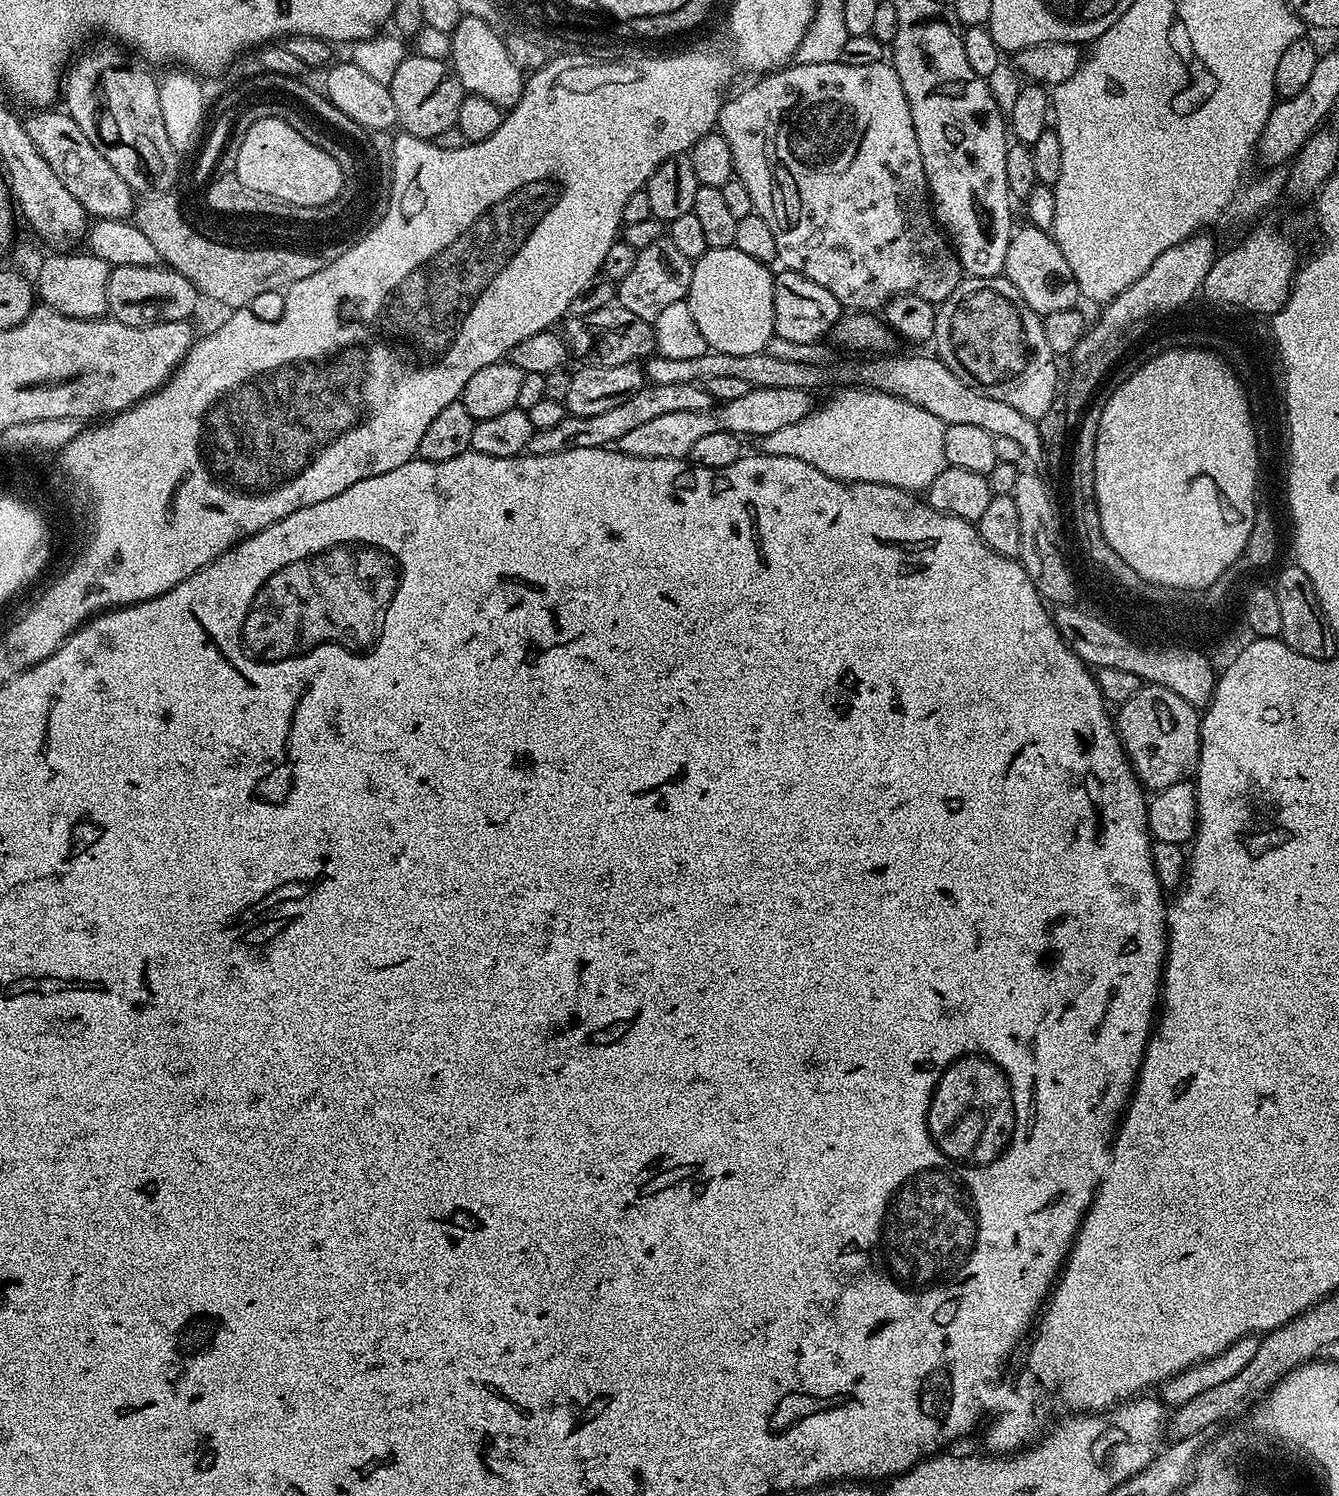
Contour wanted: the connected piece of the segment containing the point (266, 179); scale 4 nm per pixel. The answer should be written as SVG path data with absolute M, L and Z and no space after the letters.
M277 117L254 122L242 138L235 176L250 190L274 194L282 202L296 206L322 206L334 202L344 186L344 174L338 162L306 138L286 121Z

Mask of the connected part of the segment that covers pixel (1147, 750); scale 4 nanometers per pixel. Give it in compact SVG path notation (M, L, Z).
M1148 684L1119 705L1117 712L1120 713L1114 716L1116 734L1124 746L1124 755L1132 765L1136 779L1145 789L1159 790L1174 786L1195 773L1200 757L1201 713L1190 706L1186 698L1178 698L1174 690Z

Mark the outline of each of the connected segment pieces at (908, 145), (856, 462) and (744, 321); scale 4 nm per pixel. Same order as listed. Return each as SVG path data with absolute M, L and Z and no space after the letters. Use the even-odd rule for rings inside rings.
M839 62L834 64L798 64L793 63L791 66L785 66L779 70L773 70L767 74L761 75L757 84L752 84L749 88L744 88L736 97L725 99L724 104L720 108L720 118L718 121L718 131L726 138L726 142L730 142L730 154L734 154L734 166L736 167L735 179L742 182L742 186L746 186L746 190L750 193L750 202L752 203L752 211L757 216L766 218L766 222L775 225L778 218L776 217L776 184L780 184L780 224L774 227L774 242L776 243L776 260L779 261L787 271L797 272L806 278L810 278L810 282L818 282L818 286L822 286L826 290L830 290L830 294L834 294L834 298L838 298L841 309L855 310L858 312L875 313L877 310L883 309L884 303L891 300L892 297L900 295L901 292L906 294L914 294L923 300L929 300L931 304L937 306L944 303L945 298L960 285L962 279L962 269L960 259L956 257L956 253L949 241L946 239L945 233L938 227L938 221L934 215L934 209L930 203L930 193L928 191L928 179L924 173L922 166L922 154L918 146L918 138L914 130L914 118L910 114L910 106L906 94L902 90L902 82L898 78L895 68L891 63L881 62L874 66L846 66Z
M844 386L824 408L813 407L806 421L808 432L785 430L770 434L763 451L770 456L798 458L835 480L870 482L923 493L948 464L944 449L945 425L934 414L897 396L861 386Z
M709 248L702 258L692 265L690 290L688 291L690 314L694 314L694 322L698 330L702 330L702 338L706 338L709 349L722 354L758 354L765 351L774 335L774 272L771 267L737 248Z

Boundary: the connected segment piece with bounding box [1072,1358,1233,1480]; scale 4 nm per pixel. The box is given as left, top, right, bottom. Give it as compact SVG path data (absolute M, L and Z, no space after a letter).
M1212 1358L1187 1360L1184 1364L1184 1368L1177 1368L1176 1375L1169 1374L1168 1377L1163 1378L1161 1381L1154 1382L1153 1384L1139 1384L1139 1386L1136 1387L1136 1392L1122 1394L1119 1399L1112 1400L1111 1402L1105 1402L1102 1404L1102 1406L1099 1406L1099 1408L1077 1408L1077 1410L1075 1410L1075 1412L1072 1414L1077 1419L1091 1419L1093 1417L1116 1415L1120 1408L1128 1407L1128 1404L1153 1403L1159 1405L1161 1411L1159 1433L1156 1436L1151 1456L1148 1456L1148 1460L1144 1461L1144 1464L1141 1464L1140 1468L1136 1468L1135 1473L1131 1475L1131 1478L1136 1480L1138 1476L1142 1476L1143 1471L1147 1471L1147 1469L1152 1468L1152 1466L1154 1466L1154 1464L1156 1464L1160 1458L1164 1458L1164 1456L1170 1456L1170 1450L1174 1450L1174 1448L1176 1448L1176 1446L1180 1446L1180 1444L1186 1444L1186 1442L1190 1442L1190 1444L1192 1444L1192 1452L1198 1452L1198 1446L1206 1446L1210 1440L1218 1438L1218 1434L1224 1434L1224 1432L1233 1432L1233 1430L1222 1430L1222 1428L1228 1426L1231 1419L1219 1417L1216 1417L1216 1420L1211 1420L1211 1423L1209 1424L1204 1424L1204 1427L1198 1428L1195 1432L1188 1432L1188 1435L1177 1436L1176 1433L1173 1432L1173 1424L1175 1424L1176 1416L1179 1416L1180 1412L1183 1412L1188 1404L1191 1404L1192 1400L1200 1399L1200 1396L1204 1395L1205 1392L1211 1392L1213 1388L1219 1388L1219 1383L1214 1382L1214 1384L1210 1384L1210 1386L1206 1386L1206 1388L1198 1390L1198 1392L1196 1392L1196 1394L1192 1394L1190 1398L1186 1398L1186 1400L1180 1400L1180 1402L1174 1403L1172 1403L1172 1400L1168 1400L1168 1398L1166 1398L1166 1388L1168 1388L1172 1382L1176 1382L1176 1378L1182 1378L1182 1376L1186 1376L1188 1372L1194 1372L1194 1370L1198 1370L1198 1368L1202 1368L1202 1366L1208 1366L1208 1364L1212 1363L1212 1361Z

